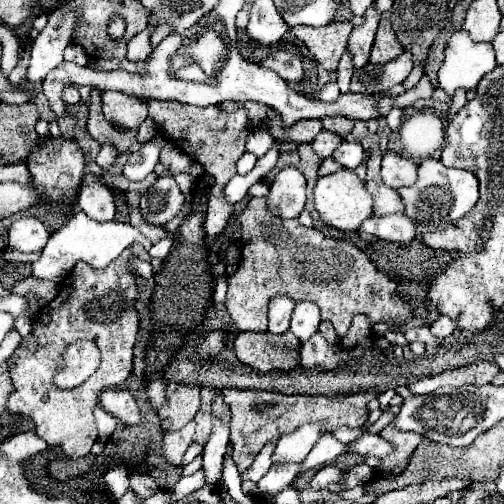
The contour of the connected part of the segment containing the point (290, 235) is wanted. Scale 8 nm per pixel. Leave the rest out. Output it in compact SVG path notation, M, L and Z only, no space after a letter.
M252 198L246 208L238 214L240 222L240 232L242 232L242 256L236 274L228 278L228 296L226 296L226 308L236 322L238 330L248 330L248 332L266 332L268 326L268 302L276 296L288 296L294 302L302 300L312 300L318 304L322 312L322 320L330 320L336 328L336 334L342 338L350 322L356 314L366 314L370 316L372 324L382 322L382 320L398 320L398 318L410 318L412 308L408 302L398 298L394 294L396 282L390 280L384 272L380 272L368 258L366 252L356 248L348 240L336 240L336 238L324 238L324 234L316 228L306 228L294 220L284 220L278 216L272 216L266 208L266 198Z

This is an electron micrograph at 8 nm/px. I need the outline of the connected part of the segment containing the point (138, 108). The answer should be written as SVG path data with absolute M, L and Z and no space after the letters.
M106 90L102 92L102 112L112 124L138 130L148 116L148 106L144 98Z

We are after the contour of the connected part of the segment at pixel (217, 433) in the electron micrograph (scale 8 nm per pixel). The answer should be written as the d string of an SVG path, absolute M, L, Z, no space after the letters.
M214 416L214 428L208 438L208 444L204 446L204 470L206 470L206 482L216 484L222 476L222 458L226 454L228 446L228 428Z

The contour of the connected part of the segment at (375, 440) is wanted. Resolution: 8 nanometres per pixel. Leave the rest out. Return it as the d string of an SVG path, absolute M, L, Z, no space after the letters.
M364 432L360 440L356 440L350 448L350 452L358 452L362 456L376 456L376 458L386 458L392 452L392 444L382 440L378 434Z

